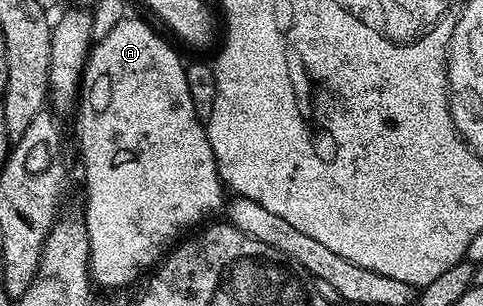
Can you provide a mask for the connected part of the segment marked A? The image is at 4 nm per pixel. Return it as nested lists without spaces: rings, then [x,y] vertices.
[[[126,16],[119,24],[115,24],[115,28],[111,28],[111,32],[107,32],[107,36],[98,38],[92,43],[89,60],[81,75],[79,101],[76,103],[75,111],[77,110],[77,138],[81,141],[81,162],[85,165],[85,214],[83,213],[83,221],[87,228],[87,240],[89,241],[89,273],[96,285],[98,282],[99,285],[106,286],[109,290],[117,290],[120,286],[129,286],[144,270],[146,272],[152,271],[166,257],[167,251],[182,235],[200,227],[202,223],[209,220],[204,220],[204,218],[211,217],[220,206],[222,209],[223,203],[226,201],[227,190],[217,171],[215,156],[211,152],[209,135],[202,119],[197,117],[195,104],[191,104],[191,96],[187,93],[185,68],[186,63],[181,62],[180,56],[143,19]]]

